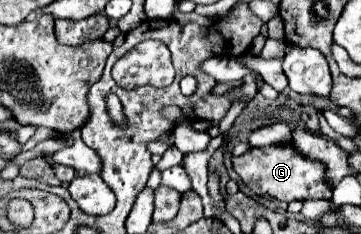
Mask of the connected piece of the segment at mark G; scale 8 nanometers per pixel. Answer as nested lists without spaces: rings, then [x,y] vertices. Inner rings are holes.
[[[264,146],[264,148],[250,148],[238,158],[232,158],[236,174],[242,182],[258,196],[274,196],[284,202],[292,200],[328,200],[332,190],[324,184],[324,164],[312,162],[304,158],[292,146]]]

